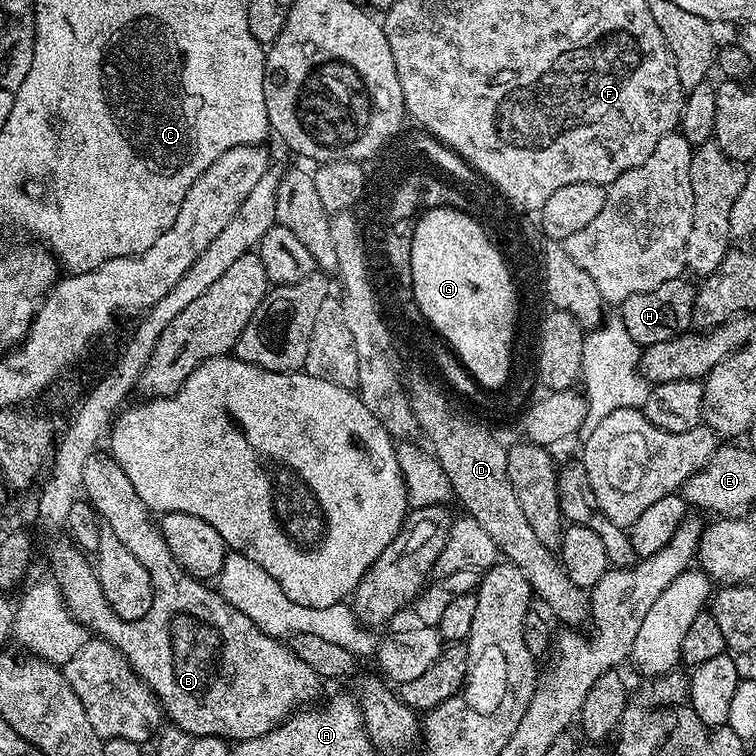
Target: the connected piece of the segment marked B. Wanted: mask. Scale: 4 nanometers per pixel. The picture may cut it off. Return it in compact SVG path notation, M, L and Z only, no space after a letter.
M95 454L87 459L86 466L82 469L81 489L88 503L92 505L92 509L96 512L96 515L102 518L103 523L110 526L110 530L114 530L114 534L118 534L118 542L122 542L122 546L126 546L126 550L130 550L130 554L134 554L134 558L138 558L138 562L142 562L142 566L146 566L146 570L152 579L152 585L154 586L154 602L150 606L150 610L146 610L146 614L142 618L138 618L137 620L123 620L122 618L118 618L118 614L114 614L114 610L108 605L106 598L102 594L102 586L96 577L96 569L93 561L75 546L58 549L56 557L52 560L53 574L51 573L51 575L54 577L55 587L64 593L64 603L67 604L70 614L79 624L83 624L85 628L95 633L99 639L111 642L123 654L128 660L128 665L143 680L144 685L156 695L157 700L160 702L163 715L167 719L169 716L172 719L169 721L175 727L181 728L183 732L187 732L193 738L198 736L218 736L225 742L239 742L249 740L250 738L258 738L262 734L274 730L282 721L288 719L293 712L303 709L315 701L312 699L320 692L320 684L322 685L321 677L317 676L314 670L310 670L310 666L306 666L306 662L302 662L302 658L298 658L298 654L294 654L287 643L281 642L277 637L268 636L265 632L260 631L254 622L250 622L250 618L246 618L241 612L230 607L220 597L219 591L212 589L211 592L208 589L209 585L207 583L196 580L177 562L174 556L170 554L170 548L166 546L166 540L162 538L160 525L154 519L153 513L142 502L138 490L134 490L130 478L126 478L122 466L113 456L110 454L104 454L104 456L102 454Z

